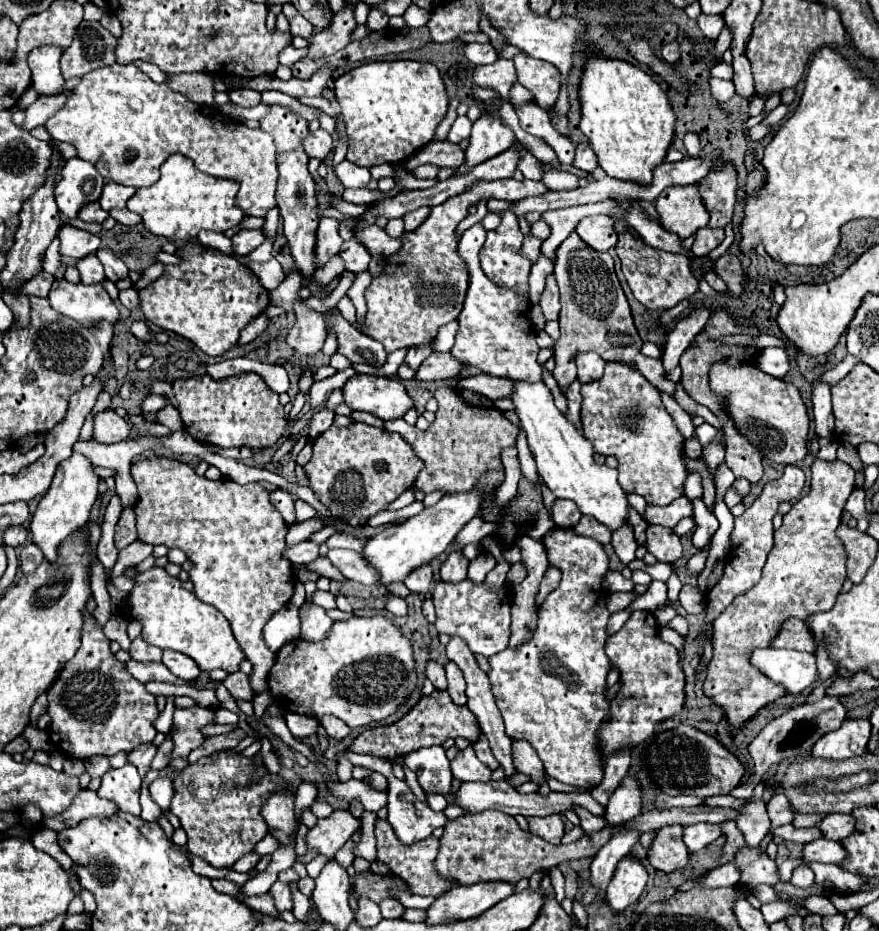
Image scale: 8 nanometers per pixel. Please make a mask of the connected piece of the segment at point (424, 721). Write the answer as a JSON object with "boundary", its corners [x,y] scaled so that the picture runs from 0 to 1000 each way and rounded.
{"boundary":[[[493,740],[490,747],[479,747],[474,757],[463,768],[458,768],[454,774],[445,779],[436,779],[436,781],[415,783],[411,789],[402,794],[397,805],[402,809],[413,809],[413,811],[424,811],[424,813],[433,813],[440,817],[449,817],[465,807],[474,807],[488,800],[502,800],[511,792],[515,794],[529,792],[538,798],[545,792],[545,777],[540,777],[540,768],[536,768],[536,764],[531,764],[529,757],[518,757],[513,749],[509,747],[509,742]]]}

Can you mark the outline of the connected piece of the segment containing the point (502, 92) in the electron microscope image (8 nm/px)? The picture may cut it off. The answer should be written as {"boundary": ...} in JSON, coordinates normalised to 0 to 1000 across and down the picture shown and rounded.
{"boundary":[[[568,63],[565,68],[540,72],[536,85],[538,85],[538,89],[545,91],[545,93],[563,98],[572,108],[577,108],[581,89],[588,87],[588,85],[586,85],[584,66],[579,66],[579,63]]]}

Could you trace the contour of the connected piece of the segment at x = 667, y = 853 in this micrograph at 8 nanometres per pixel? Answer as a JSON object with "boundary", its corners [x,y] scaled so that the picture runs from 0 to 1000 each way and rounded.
{"boundary":[[[761,886],[759,897],[752,897],[752,893],[745,893],[741,910],[736,912],[736,925],[745,933],[757,938],[777,933],[784,925],[784,914],[775,897],[777,897],[775,886]]]}

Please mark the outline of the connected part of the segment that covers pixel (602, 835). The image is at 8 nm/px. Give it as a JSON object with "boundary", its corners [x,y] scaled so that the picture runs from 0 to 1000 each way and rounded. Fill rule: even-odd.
{"boundary":[[[549,871],[540,875],[524,875],[515,882],[509,882],[504,899],[499,901],[499,916],[495,923],[495,936],[518,951],[540,951],[545,946],[577,946],[588,948],[595,942],[604,942],[611,933],[625,933],[636,929],[638,925],[677,921],[679,914],[697,899],[702,888],[688,886],[686,893],[666,895],[661,903],[647,908],[627,908],[604,893],[595,893],[586,878],[568,873],[568,871]],[[554,878],[559,878],[559,886],[554,886]]]}

